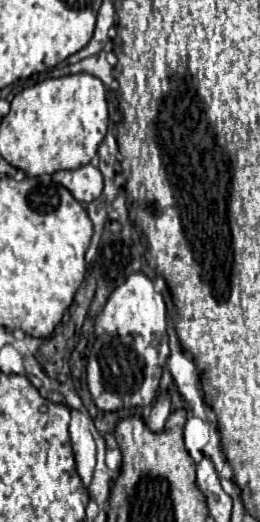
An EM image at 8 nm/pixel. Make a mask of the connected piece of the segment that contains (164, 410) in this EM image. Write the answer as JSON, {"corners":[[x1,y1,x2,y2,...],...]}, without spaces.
{"corners":[[162,393,162,395,156,399,156,403,154,403,152,413,150,413,150,417,146,419,146,425,150,427,152,433,160,433,160,431,164,429,164,423,166,423,166,419,168,419,168,415,170,415,170,395,168,395,168,393]]}

